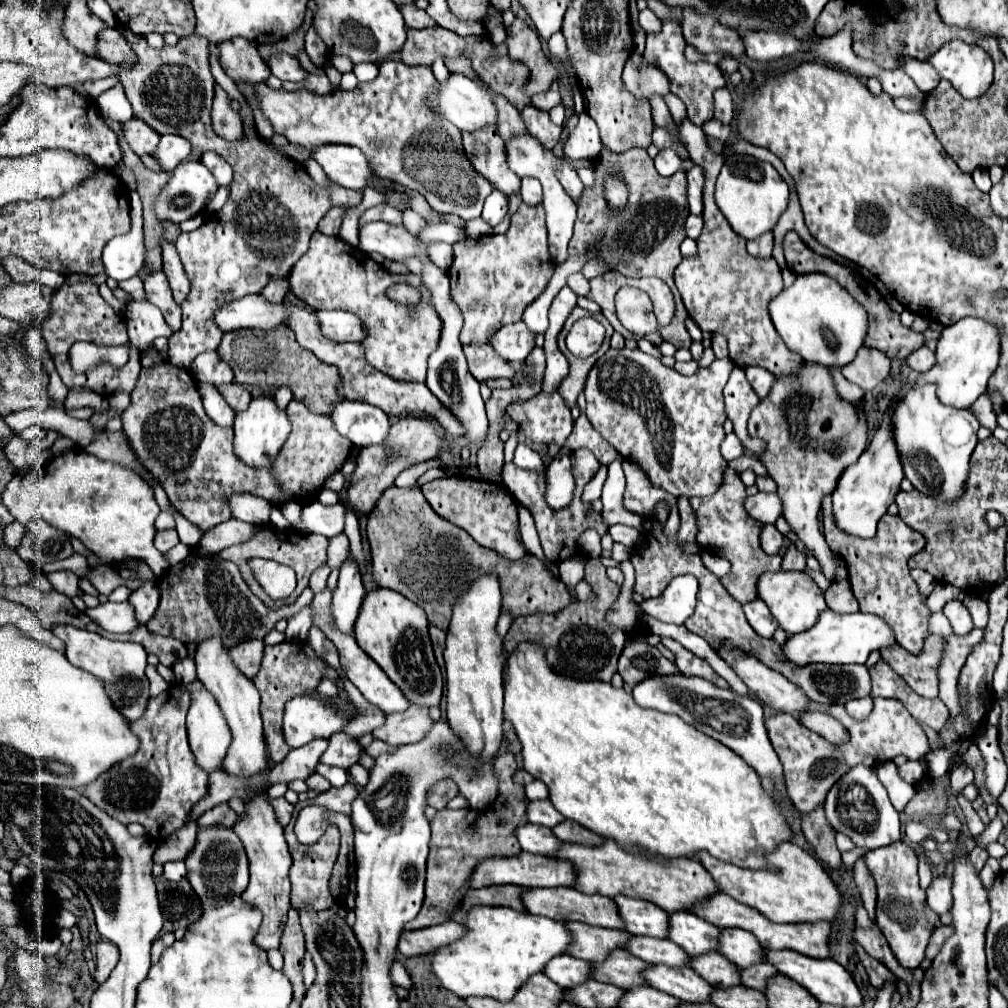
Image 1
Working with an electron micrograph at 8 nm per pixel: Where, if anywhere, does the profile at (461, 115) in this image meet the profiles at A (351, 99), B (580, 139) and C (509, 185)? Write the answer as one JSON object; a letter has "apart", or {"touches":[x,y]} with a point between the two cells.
{"A":{"touches":[440,112]},"B":"apart","C":{"touches":[478,129]}}

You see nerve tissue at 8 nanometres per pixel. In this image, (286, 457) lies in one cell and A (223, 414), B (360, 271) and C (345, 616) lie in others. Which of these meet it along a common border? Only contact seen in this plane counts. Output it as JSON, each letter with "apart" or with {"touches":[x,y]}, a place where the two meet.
{"A":"apart","B":"apart","C":"apart"}

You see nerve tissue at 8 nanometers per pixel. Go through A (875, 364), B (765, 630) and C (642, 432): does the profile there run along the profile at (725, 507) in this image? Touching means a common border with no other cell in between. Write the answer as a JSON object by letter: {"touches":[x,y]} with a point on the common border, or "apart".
{"A":"apart","B":{"touches":[749,601]},"C":{"touches":[715,491]}}

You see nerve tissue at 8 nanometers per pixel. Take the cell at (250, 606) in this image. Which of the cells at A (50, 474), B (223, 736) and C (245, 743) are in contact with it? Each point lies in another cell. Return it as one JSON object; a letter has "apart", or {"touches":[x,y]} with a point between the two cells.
{"A":{"touches":[164,572]},"B":"apart","C":{"touches":[215,636]}}

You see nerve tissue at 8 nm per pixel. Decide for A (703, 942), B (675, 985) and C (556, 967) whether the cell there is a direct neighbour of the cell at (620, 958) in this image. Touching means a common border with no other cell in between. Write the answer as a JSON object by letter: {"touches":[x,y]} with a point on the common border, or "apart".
{"A":"apart","B":{"touches":[643,975]},"C":{"touches":[591,970]}}

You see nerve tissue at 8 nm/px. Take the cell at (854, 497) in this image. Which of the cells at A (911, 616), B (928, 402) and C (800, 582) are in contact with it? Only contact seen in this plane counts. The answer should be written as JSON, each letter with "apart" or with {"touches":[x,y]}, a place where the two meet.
{"A":{"touches":[851,533]},"B":{"touches":[894,438]},"C":"apart"}

